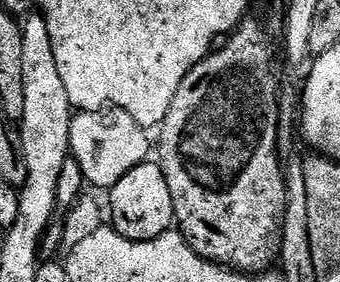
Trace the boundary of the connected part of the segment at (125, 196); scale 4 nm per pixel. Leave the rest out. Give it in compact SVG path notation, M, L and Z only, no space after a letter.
M146 162L132 168L115 187L108 189L107 196L109 196L109 208L113 211L113 221L111 221L113 231L125 240L130 240L132 244L146 244L148 240L157 240L164 232L174 227L171 189L167 187L167 178L160 163Z

